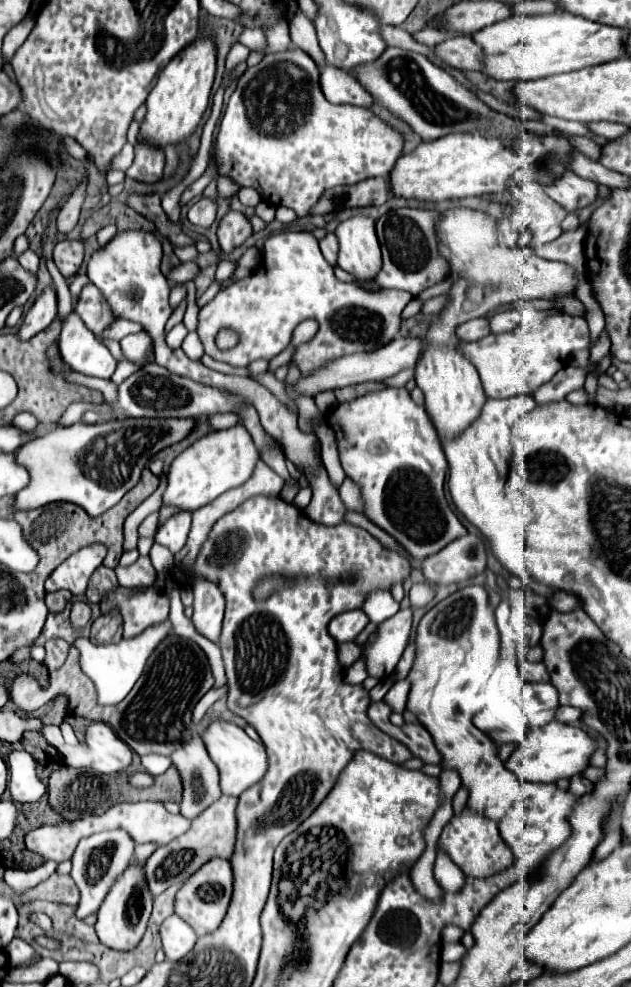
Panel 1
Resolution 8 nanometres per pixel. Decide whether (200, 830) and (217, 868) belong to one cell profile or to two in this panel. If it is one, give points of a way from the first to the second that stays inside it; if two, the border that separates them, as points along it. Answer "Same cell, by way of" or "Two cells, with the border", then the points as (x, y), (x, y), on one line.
Two cells, with the border (180, 884), (183, 884), (191, 875), (197, 872), (199, 867), (202, 867), (212, 858), (220, 857), (229, 860)

